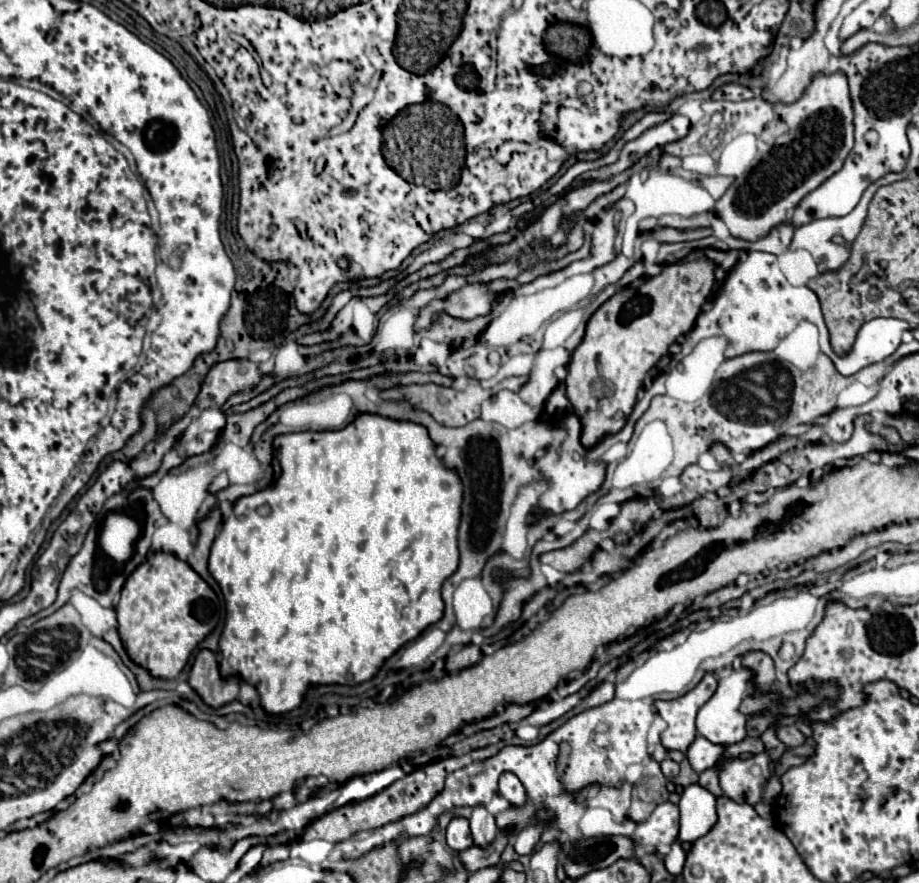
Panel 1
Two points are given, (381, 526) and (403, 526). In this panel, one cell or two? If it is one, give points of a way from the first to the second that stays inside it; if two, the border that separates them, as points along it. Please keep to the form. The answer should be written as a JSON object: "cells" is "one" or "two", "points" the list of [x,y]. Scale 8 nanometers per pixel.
{"cells":"one","points":[[384,545]]}

